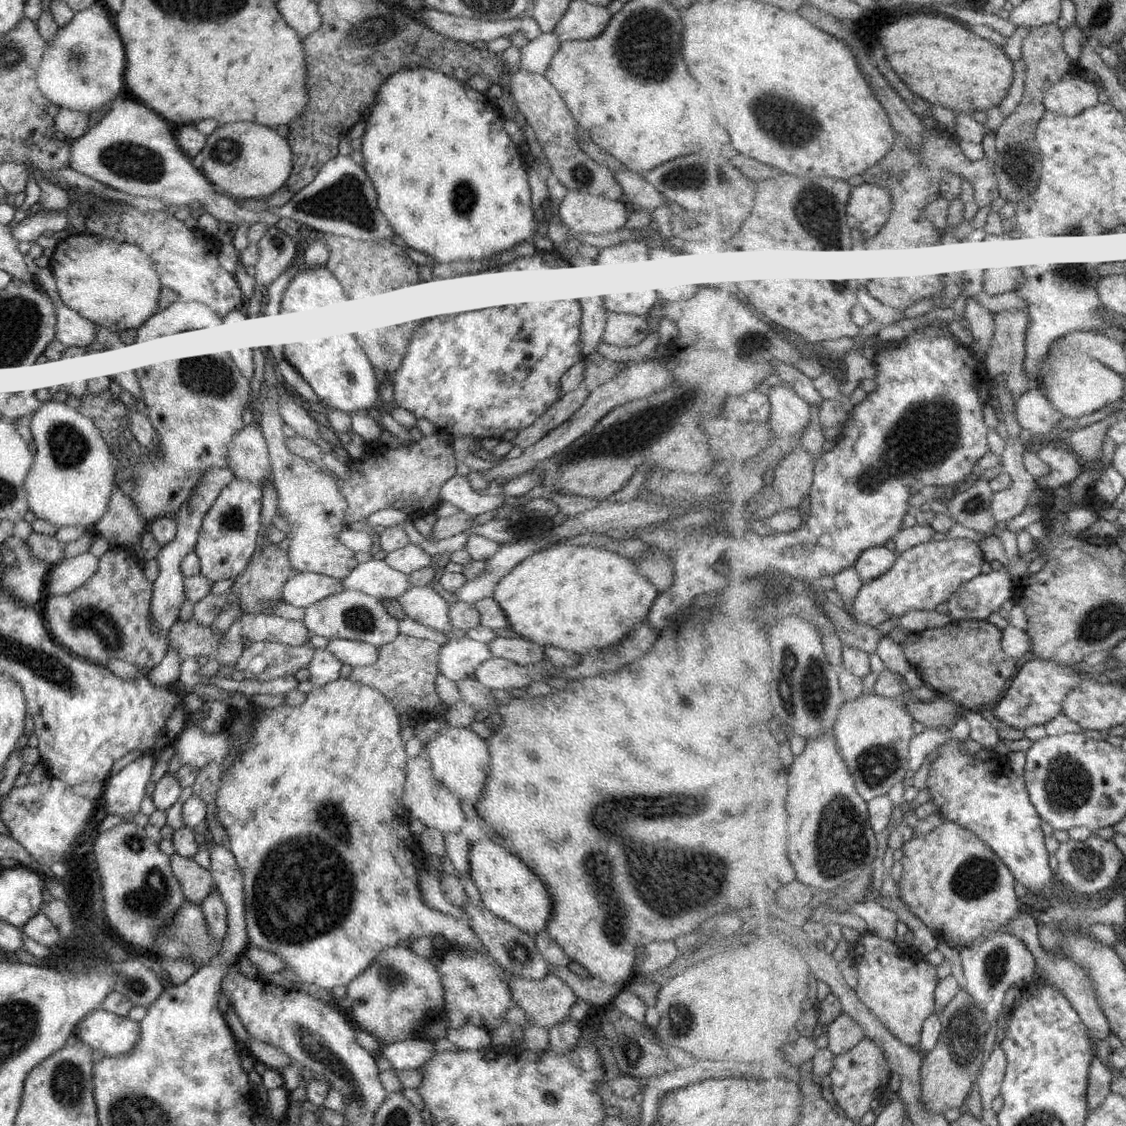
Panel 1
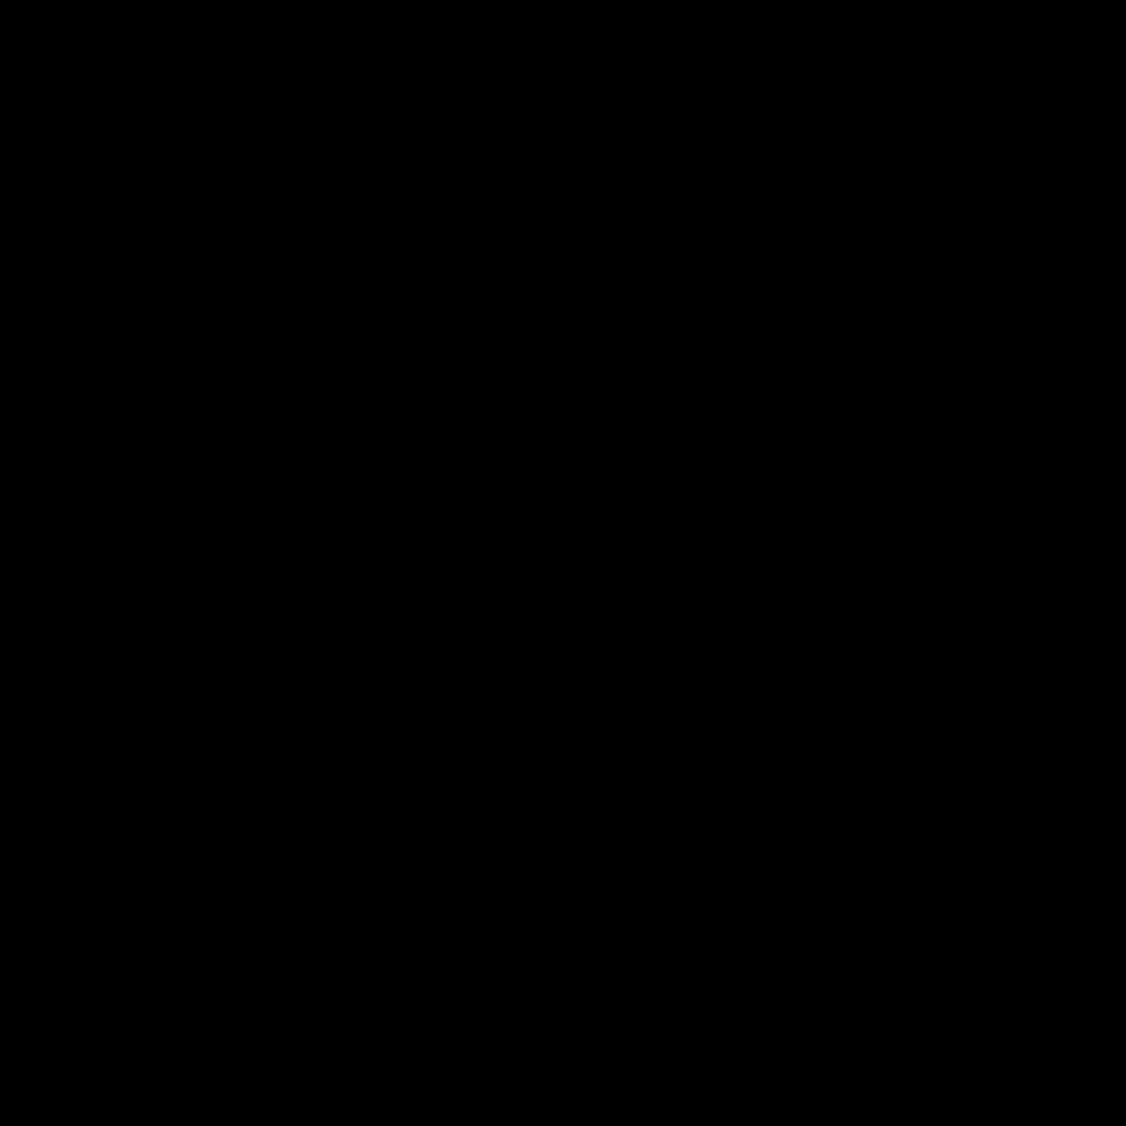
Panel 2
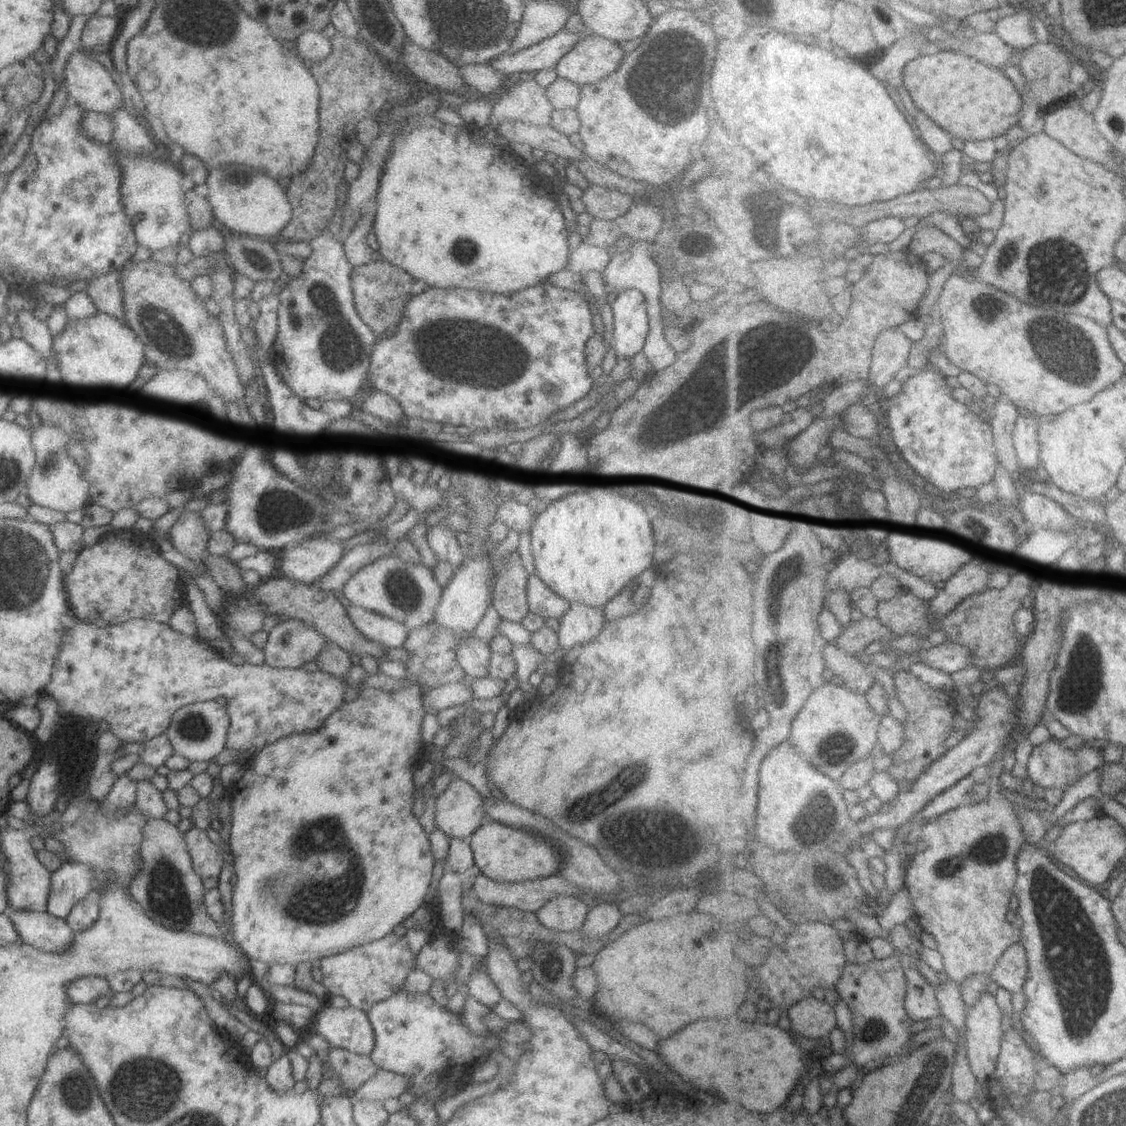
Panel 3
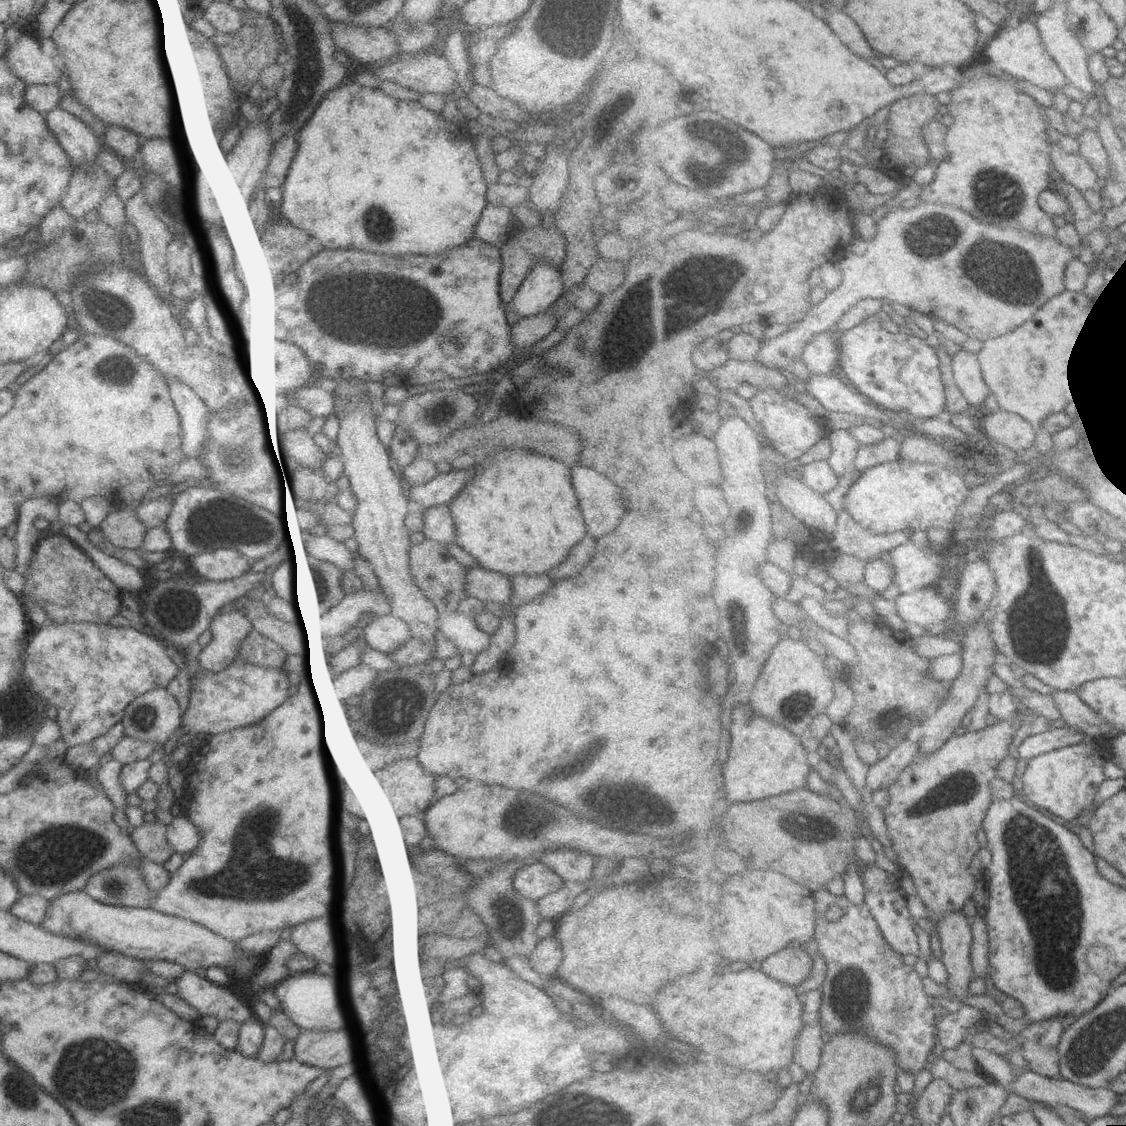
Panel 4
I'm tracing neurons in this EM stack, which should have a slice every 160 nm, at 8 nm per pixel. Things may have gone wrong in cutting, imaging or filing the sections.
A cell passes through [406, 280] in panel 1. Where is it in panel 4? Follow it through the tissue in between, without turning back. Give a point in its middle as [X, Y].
[282, 249]

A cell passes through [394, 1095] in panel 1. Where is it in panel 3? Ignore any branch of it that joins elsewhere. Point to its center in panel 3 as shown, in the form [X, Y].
[369, 1117]

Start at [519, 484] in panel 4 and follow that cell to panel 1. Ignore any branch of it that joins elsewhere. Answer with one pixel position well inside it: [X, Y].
[565, 596]

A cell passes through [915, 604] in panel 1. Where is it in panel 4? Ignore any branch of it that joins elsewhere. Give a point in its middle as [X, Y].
[902, 495]

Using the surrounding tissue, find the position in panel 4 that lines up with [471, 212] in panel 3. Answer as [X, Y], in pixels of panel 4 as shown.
[386, 169]

